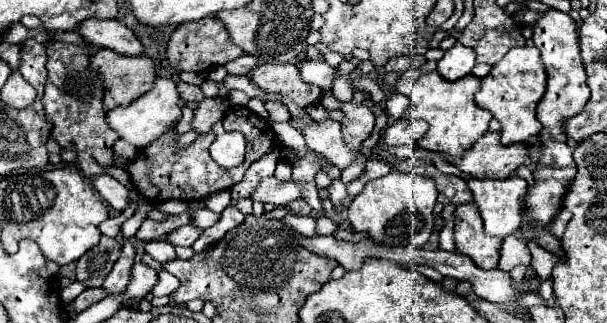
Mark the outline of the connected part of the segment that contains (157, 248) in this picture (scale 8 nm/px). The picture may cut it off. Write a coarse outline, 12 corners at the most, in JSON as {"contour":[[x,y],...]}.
{"contour":[[167,239],[151,241],[145,251],[159,263],[175,259],[175,247]]}

